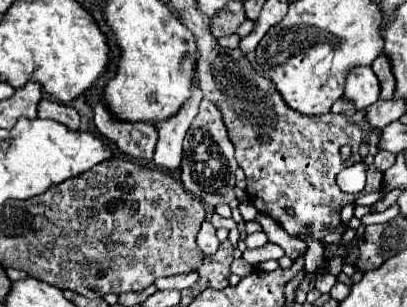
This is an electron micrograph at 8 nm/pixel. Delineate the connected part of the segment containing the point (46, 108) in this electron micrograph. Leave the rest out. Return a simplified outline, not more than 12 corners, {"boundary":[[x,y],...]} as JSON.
{"boundary":[[44,98],[40,118],[50,118],[76,132],[80,116],[74,108]]}

